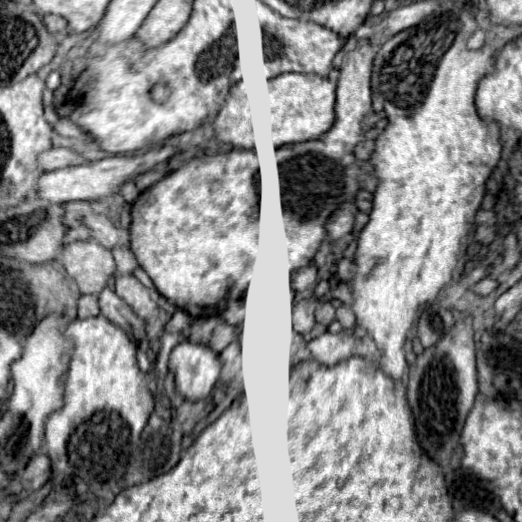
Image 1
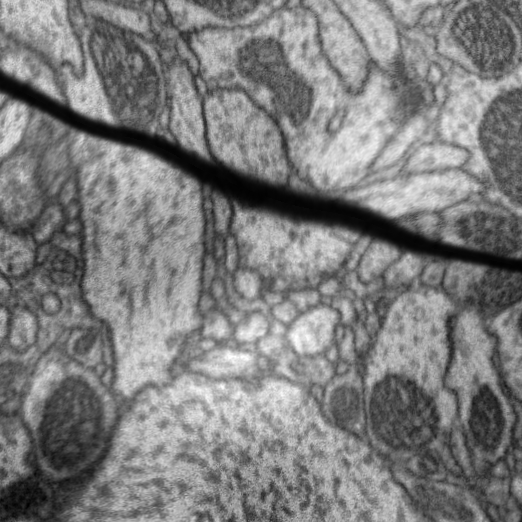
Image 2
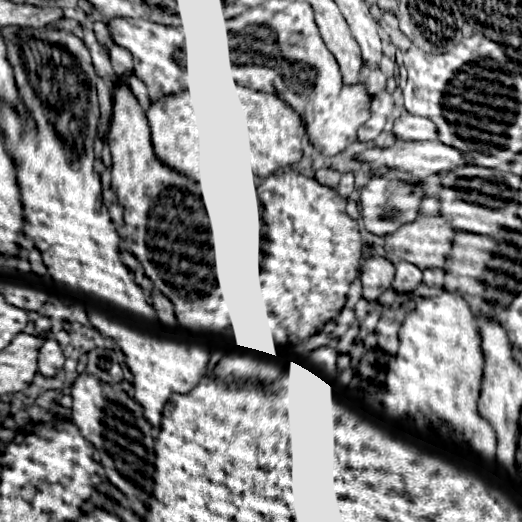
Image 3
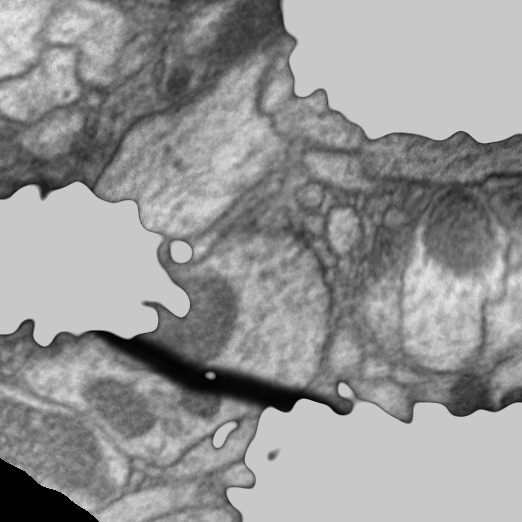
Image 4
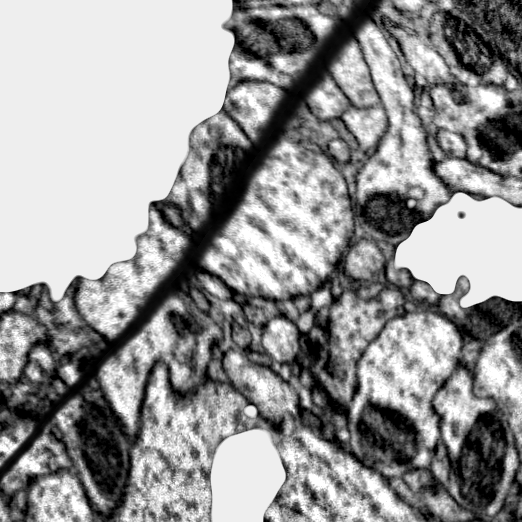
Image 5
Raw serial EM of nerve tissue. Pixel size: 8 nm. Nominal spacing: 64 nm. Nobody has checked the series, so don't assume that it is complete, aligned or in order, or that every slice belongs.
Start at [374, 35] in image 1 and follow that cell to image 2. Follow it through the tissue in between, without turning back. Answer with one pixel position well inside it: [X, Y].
[134, 20]

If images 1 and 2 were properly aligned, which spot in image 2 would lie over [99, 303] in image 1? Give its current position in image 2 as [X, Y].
[417, 269]

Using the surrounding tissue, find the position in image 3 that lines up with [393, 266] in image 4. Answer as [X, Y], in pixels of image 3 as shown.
[380, 373]

